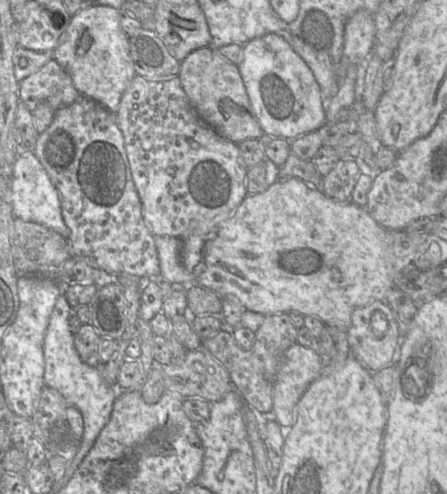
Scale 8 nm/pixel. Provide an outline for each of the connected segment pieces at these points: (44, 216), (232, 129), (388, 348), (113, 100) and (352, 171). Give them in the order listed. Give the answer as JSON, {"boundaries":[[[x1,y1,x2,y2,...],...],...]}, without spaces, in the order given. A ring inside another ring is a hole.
{"boundaries":[[[34,152,18,156,12,171,12,212,15,218,41,224,68,238,70,230,64,223,58,191]],[[212,47,192,51,180,62,177,76,199,118,223,138,236,143,243,163,249,169,266,158,259,138,264,134,251,107,238,66]],[[378,300,353,310,347,337,351,355,375,372,389,366,396,358,402,331,386,300],[376,311,382,312,388,322,387,331,380,337,372,333,370,326,371,316]],[[97,5,81,8,71,17,61,41,54,49,53,57,70,76,74,87,81,95,95,100,112,113,117,111,123,93,135,76,135,70,129,54,128,35,120,27,120,17,120,9,110,6]],[[340,158,336,166,323,176,320,189,336,201,351,201,352,191,360,175,355,159]]]}

